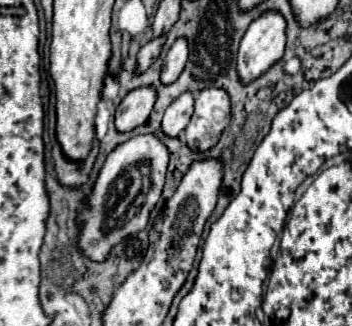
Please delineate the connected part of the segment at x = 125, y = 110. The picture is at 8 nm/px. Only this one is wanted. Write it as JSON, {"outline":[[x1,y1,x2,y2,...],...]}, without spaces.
{"outline":[[141,85,129,91,127,97,121,101,121,105,117,107,115,127,119,131,131,131,137,125,145,123,145,119,149,117,155,105,155,99,157,99,157,91,149,85]]}

